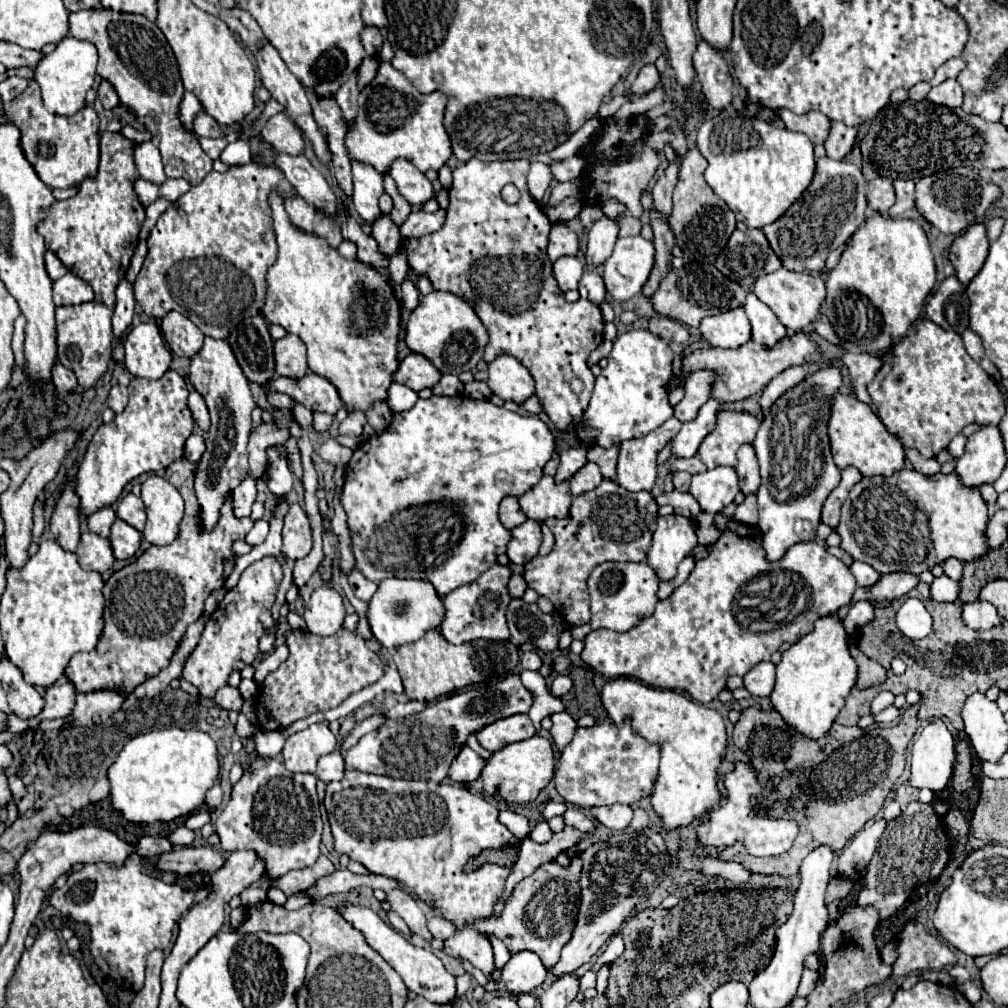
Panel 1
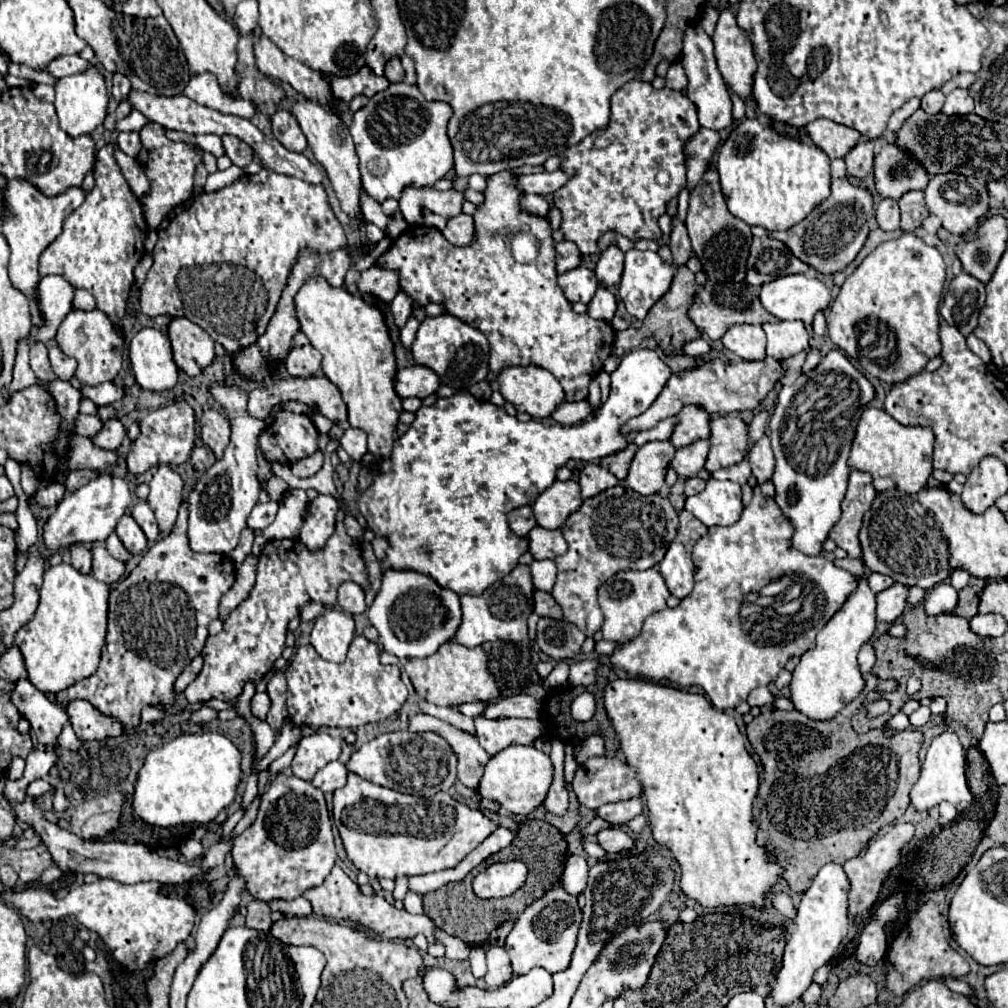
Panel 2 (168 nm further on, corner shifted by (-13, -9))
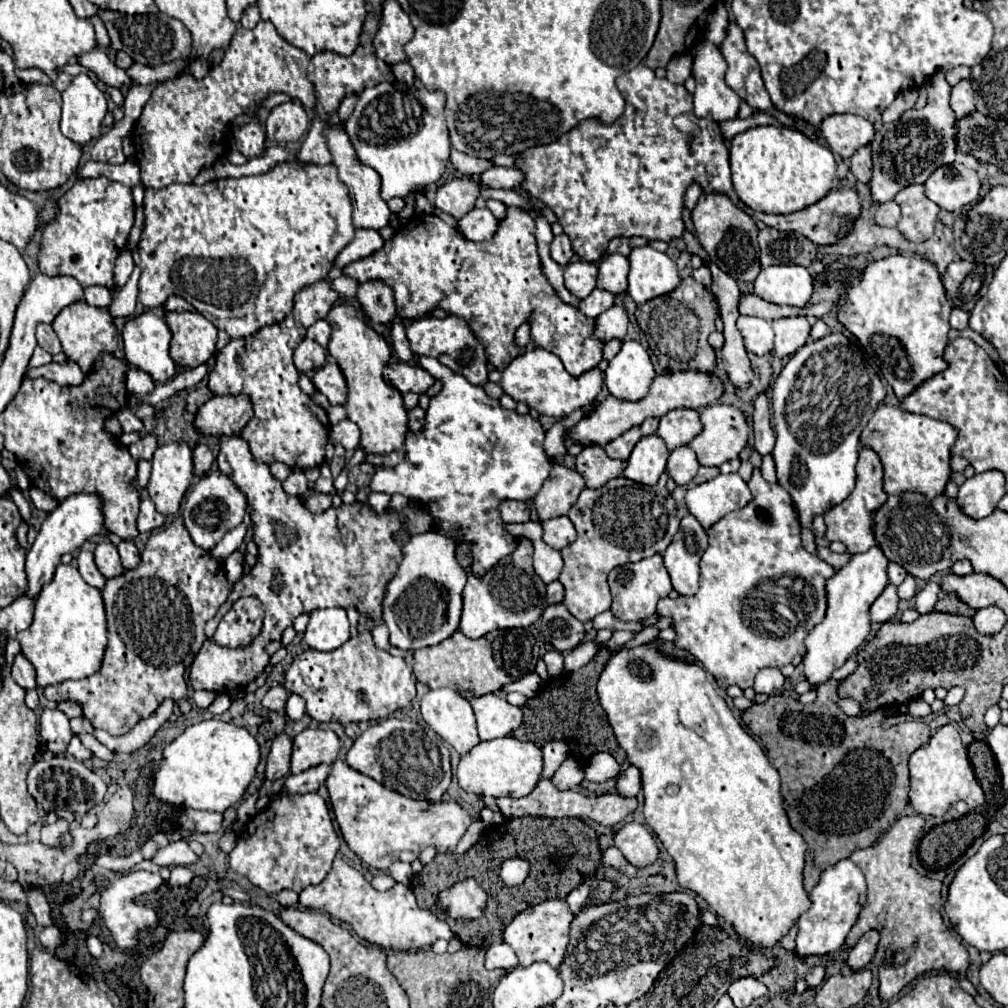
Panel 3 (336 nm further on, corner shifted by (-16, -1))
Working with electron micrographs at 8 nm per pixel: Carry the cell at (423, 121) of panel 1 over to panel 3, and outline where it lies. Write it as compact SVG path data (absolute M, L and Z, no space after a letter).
M382 82L360 94L352 116L344 128L356 146L360 162L374 168L380 178L380 194L384 200L394 196L408 196L416 188L424 188L436 182L450 158L450 138L444 122L442 90L418 90L406 84Z

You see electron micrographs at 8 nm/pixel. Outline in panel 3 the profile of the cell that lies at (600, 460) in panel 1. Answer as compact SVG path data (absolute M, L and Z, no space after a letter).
M634 426L634 428L630 428L628 432L624 432L622 436L618 436L616 440L608 442L608 444L604 446L604 450L606 450L606 454L608 454L610 458L616 458L616 460L626 462L628 456L630 456L630 452L632 452L632 448L636 446L636 442L638 442L640 438L642 438L640 428Z

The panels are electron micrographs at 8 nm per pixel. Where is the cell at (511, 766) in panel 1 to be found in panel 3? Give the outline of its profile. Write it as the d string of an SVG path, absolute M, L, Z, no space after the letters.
M514 736L480 742L474 746L458 764L458 782L466 792L474 792L486 798L524 798L528 796L542 778L542 750L534 742L520 742Z

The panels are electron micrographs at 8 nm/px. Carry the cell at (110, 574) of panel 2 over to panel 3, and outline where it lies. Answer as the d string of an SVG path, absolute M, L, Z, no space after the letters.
M100 542L94 550L94 560L96 560L96 566L104 578L114 578L124 572L118 550L112 542Z

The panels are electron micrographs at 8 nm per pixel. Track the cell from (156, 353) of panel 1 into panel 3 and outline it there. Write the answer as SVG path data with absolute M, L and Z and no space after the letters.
M144 312L142 316L130 318L126 320L126 326L122 330L122 342L124 342L124 354L126 354L126 362L136 366L138 370L150 374L150 378L156 384L164 384L168 380L172 380L176 376L176 364L168 354L170 348L170 328L166 326L166 322L158 316L154 316L152 312Z

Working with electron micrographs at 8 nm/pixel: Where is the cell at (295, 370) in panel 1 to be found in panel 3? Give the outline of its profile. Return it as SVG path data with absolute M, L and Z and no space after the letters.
M304 338L298 348L294 350L294 366L298 372L312 372L314 368L320 368L326 364L326 348L322 348L318 342Z

